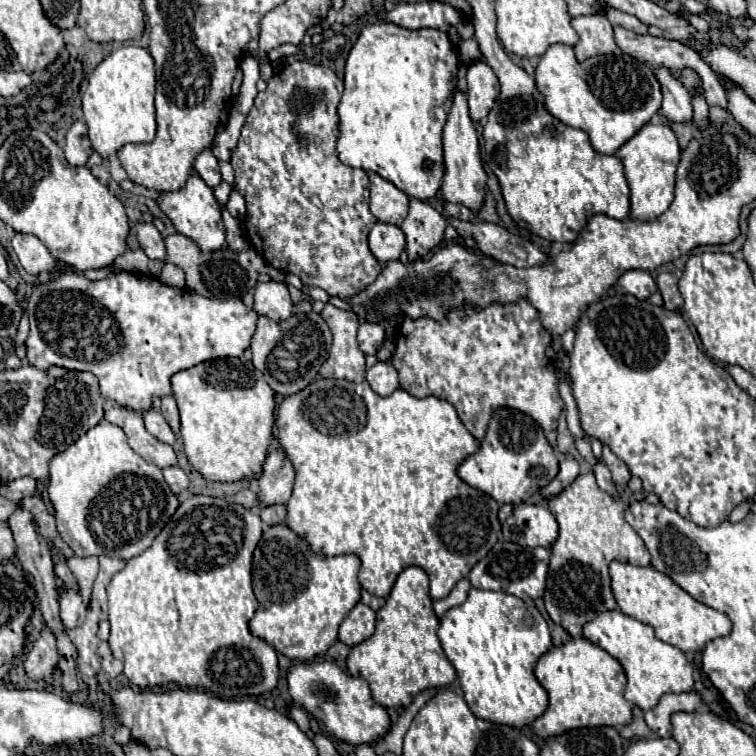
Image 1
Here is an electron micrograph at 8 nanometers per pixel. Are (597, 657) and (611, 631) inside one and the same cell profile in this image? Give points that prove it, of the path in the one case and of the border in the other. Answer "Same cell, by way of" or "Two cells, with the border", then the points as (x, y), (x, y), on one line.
Two cells, with the border (583, 636), (608, 651), (622, 665), (627, 679), (624, 697), (630, 703), (633, 703), (633, 706)

